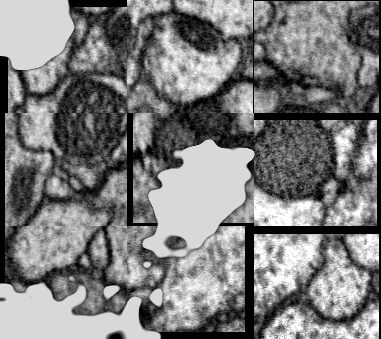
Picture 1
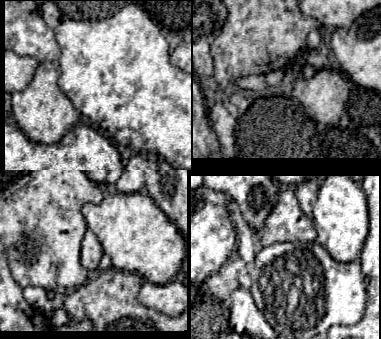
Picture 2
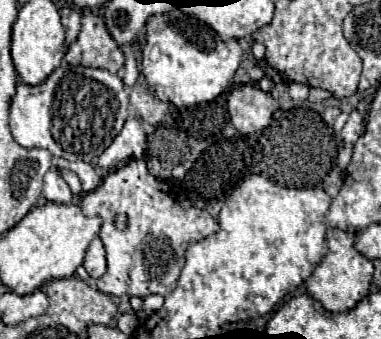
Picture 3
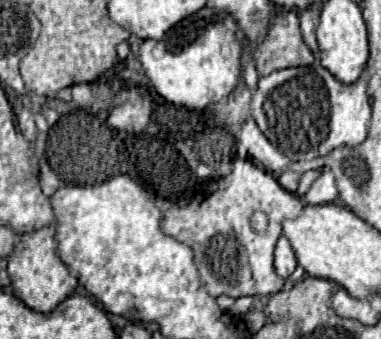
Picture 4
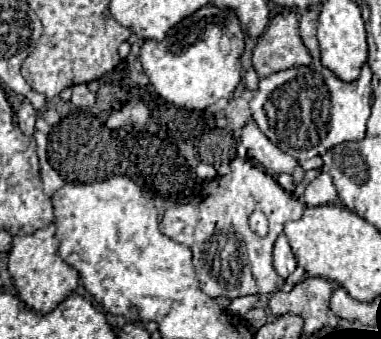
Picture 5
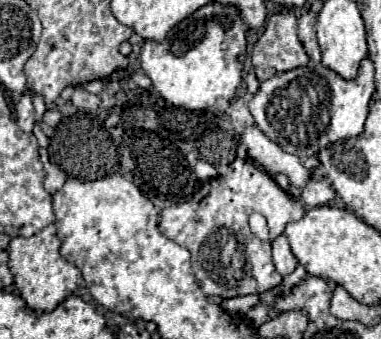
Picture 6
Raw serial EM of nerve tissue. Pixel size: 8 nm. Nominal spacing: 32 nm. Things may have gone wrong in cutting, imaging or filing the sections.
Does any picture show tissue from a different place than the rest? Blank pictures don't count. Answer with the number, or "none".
none

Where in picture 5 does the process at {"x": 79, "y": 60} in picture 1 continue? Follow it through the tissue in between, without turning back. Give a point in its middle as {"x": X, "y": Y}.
{"x": 279, "y": 48}

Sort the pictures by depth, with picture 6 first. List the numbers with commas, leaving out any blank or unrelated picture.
6, 5, 4, 3, 2, 1

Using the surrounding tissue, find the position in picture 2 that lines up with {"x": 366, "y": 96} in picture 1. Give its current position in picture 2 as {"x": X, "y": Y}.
{"x": 203, "y": 84}

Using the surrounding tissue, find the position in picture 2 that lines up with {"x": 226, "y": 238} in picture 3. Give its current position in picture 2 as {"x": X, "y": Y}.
{"x": 158, "y": 69}

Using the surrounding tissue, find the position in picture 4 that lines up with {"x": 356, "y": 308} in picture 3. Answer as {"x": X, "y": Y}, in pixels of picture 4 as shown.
{"x": 24, "y": 308}

